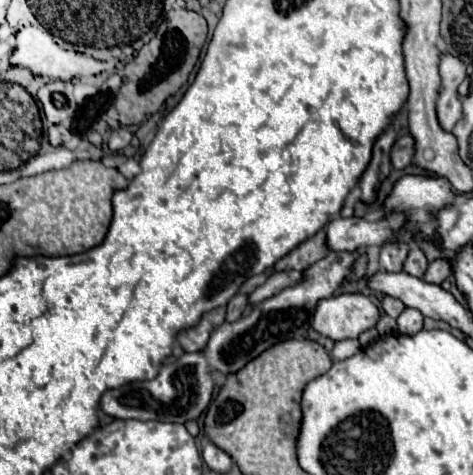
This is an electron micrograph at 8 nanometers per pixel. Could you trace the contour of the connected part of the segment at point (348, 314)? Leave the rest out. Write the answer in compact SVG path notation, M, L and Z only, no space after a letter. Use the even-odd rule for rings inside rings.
M342 293L318 301L312 329L334 341L356 339L362 331L374 327L378 317L378 307L366 295Z

